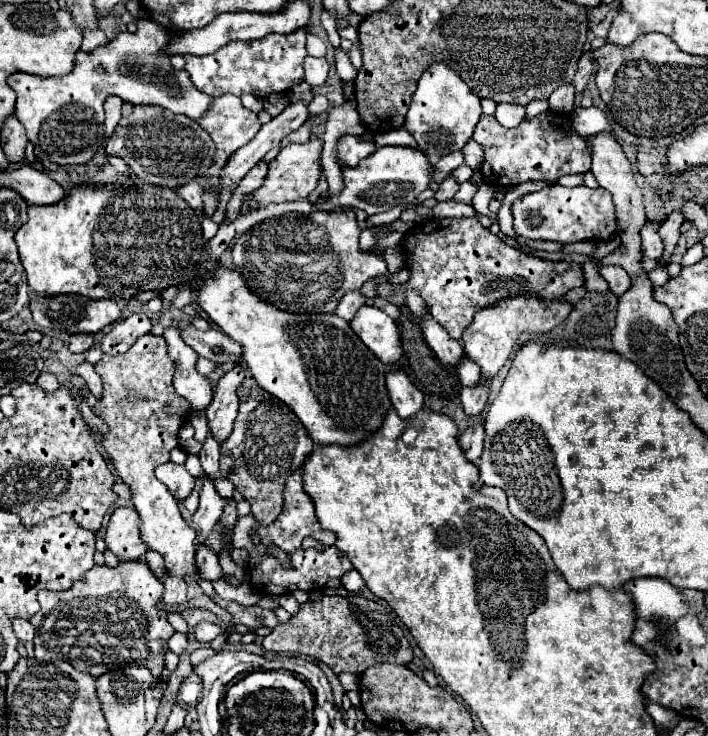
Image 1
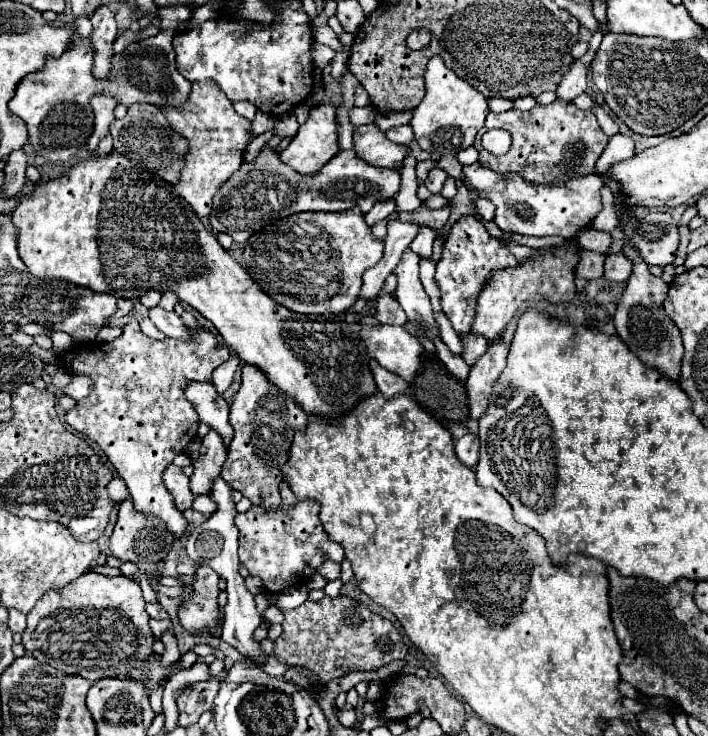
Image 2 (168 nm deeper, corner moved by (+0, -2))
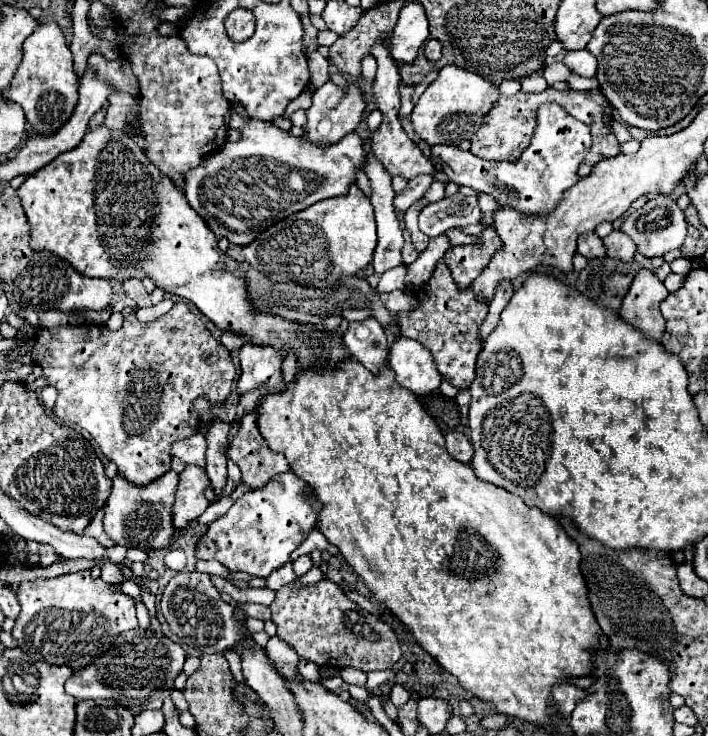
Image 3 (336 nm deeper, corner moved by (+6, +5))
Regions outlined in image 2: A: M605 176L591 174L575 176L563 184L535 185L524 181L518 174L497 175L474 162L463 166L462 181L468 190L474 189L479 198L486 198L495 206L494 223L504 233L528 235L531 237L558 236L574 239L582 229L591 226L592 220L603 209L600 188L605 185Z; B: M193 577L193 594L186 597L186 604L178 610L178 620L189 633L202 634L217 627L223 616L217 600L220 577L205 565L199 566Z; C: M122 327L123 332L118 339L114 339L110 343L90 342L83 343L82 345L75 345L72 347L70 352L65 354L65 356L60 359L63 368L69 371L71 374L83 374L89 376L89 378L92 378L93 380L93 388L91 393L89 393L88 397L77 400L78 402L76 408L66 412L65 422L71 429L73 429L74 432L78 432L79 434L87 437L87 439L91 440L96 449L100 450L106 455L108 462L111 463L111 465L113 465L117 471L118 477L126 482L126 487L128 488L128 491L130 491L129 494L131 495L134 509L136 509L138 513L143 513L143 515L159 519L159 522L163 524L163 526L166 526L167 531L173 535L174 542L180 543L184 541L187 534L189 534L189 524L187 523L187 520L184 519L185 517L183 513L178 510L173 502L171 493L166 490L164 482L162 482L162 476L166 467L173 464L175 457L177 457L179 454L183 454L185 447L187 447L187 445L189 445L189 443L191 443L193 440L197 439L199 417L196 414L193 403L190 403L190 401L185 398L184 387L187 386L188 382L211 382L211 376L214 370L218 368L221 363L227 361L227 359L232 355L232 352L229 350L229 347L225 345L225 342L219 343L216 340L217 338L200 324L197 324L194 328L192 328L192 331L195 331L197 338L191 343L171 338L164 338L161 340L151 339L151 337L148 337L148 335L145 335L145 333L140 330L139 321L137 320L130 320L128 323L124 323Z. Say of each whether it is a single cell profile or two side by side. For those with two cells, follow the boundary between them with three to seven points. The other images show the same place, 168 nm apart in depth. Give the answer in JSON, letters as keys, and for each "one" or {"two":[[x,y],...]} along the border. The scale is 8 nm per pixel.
{"A":"one","B":"one","C":"one"}

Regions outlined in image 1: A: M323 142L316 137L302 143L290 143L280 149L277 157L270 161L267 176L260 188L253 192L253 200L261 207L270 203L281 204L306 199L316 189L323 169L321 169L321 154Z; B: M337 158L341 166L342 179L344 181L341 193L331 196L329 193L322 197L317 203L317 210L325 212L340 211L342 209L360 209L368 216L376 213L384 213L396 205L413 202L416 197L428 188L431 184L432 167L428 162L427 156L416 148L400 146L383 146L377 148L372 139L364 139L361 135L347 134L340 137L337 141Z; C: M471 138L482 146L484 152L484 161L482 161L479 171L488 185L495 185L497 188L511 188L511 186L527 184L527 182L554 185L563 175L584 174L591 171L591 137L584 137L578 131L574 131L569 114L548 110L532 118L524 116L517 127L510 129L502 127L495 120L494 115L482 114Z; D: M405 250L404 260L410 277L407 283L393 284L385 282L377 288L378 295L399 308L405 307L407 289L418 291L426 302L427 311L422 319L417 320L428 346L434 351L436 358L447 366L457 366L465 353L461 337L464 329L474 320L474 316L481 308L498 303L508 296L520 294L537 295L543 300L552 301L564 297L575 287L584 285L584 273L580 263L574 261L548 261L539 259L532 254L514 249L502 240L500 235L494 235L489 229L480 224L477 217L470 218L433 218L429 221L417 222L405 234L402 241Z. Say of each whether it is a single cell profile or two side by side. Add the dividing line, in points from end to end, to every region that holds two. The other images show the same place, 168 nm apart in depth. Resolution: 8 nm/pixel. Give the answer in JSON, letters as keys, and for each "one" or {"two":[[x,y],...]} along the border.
{"A":"one","B":{"two":[[377,148],[371,155],[362,158],[354,166],[341,166]]},"C":"one","D":{"two":[[427,310],[452,337],[459,341]]}}

